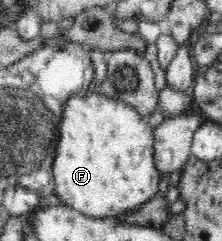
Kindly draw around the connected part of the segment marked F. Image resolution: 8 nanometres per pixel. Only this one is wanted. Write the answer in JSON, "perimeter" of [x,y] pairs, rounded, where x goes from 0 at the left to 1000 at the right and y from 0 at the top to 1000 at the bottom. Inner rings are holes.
{"perimeter":[[[432,373],[311,402],[270,510],[270,560],[234,718],[248,751],[243,830],[378,896],[523,921],[536,896],[649,851],[712,801],[703,701],[689,672],[694,535],[662,490],[586,436],[455,394]]]}

